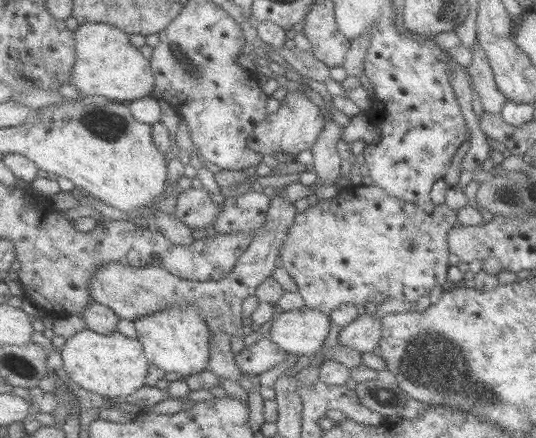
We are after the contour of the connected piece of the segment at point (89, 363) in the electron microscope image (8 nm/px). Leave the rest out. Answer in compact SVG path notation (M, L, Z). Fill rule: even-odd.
M85 328L66 340L60 353L63 369L72 381L87 391L105 395L110 401L122 400L145 386L149 365L152 364L141 340L127 337L118 330L105 335Z

